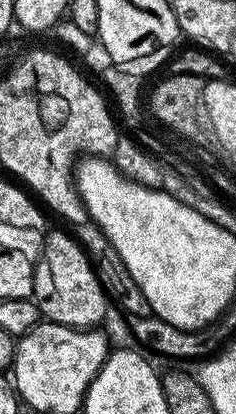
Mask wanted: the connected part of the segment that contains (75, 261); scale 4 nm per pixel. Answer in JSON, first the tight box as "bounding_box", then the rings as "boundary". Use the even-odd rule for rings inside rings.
{"bounding_box":[34,231,108,330],"boundary":[[[51,231],[42,241],[42,252],[34,266],[34,295],[38,311],[47,321],[69,328],[94,330],[106,316],[108,297],[98,281],[89,256],[73,235]]]}

